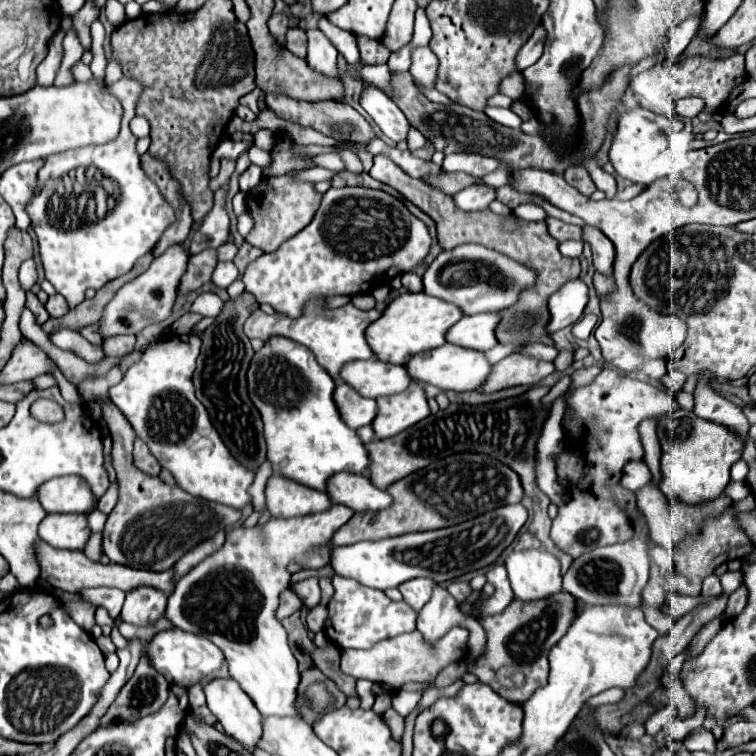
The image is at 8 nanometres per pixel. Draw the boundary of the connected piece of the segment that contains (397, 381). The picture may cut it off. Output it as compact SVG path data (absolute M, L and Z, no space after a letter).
M355 359L353 363L347 363L341 367L341 381L369 399L401 393L411 383L405 367L379 359Z

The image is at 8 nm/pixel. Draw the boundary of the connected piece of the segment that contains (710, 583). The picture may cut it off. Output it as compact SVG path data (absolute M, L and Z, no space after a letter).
M709 575L709 577L703 581L703 591L701 591L701 595L707 597L707 599L711 599L711 597L719 597L721 593L723 593L723 589L721 589L719 577L717 577L717 575Z

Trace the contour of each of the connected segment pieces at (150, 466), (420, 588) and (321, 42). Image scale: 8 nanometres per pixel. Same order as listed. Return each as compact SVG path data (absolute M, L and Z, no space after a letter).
M137 439L137 441L135 441L133 459L135 459L135 467L137 467L137 469L141 469L143 473L147 473L147 475L151 475L151 477L157 477L157 475L159 475L159 471L161 471L159 461L151 455L149 447L147 447L141 439Z
M411 579L409 583L401 583L401 587L399 587L403 599L415 611L421 611L421 607L431 599L431 589L433 589L431 579Z
M307 29L307 37L309 37L309 53L307 53L309 67L321 75L337 79L339 77L337 73L339 51L319 29Z

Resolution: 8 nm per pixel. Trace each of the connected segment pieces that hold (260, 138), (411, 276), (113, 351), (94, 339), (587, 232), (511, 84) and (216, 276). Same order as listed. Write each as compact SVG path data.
M261 129L255 133L255 141L257 141L257 147L265 149L265 151L271 151L273 147L273 133L269 129Z
M405 273L403 277L401 277L401 283L403 283L403 287L407 289L407 291L411 291L411 293L419 293L419 291L423 291L423 283L421 283L421 277L417 277L415 273Z
M117 335L105 341L105 355L107 357L125 357L135 347L135 335Z
M99 321L93 323L93 325L85 325L85 327L79 329L79 333L81 333L87 341L91 341L93 345L100 345L102 343L102 337L99 334L99 325Z
M583 225L583 241L591 245L593 253L593 265L597 271L613 275L613 259L615 259L615 247L613 243L595 227Z
M519 71L511 73L509 77L505 77L501 81L501 89L499 91L505 93L505 95L509 95L509 97L513 97L513 99L519 99L521 91L525 91L525 79L523 79L523 75Z
M227 261L227 263L217 263L213 275L211 275L211 283L219 289L227 289L235 279L239 277L239 271L235 267L235 263Z

